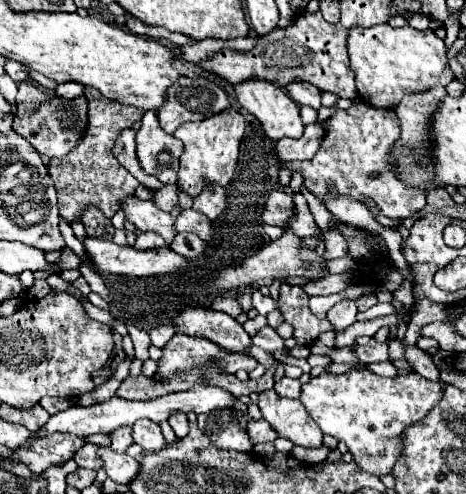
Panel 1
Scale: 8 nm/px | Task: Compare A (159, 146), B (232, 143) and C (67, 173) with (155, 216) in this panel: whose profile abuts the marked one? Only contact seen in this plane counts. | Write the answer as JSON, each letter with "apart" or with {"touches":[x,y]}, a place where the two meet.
{"A":"apart","B":"apart","C":{"touches":[123,197]}}

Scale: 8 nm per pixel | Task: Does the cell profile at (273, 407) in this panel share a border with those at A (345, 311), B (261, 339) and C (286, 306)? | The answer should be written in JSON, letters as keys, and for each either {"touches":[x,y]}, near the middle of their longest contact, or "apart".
{"A":"apart","B":"apart","C":"apart"}

